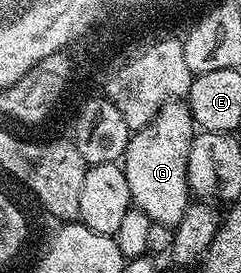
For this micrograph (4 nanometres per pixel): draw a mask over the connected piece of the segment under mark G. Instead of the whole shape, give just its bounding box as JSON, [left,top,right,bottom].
[121,100,196,224]

